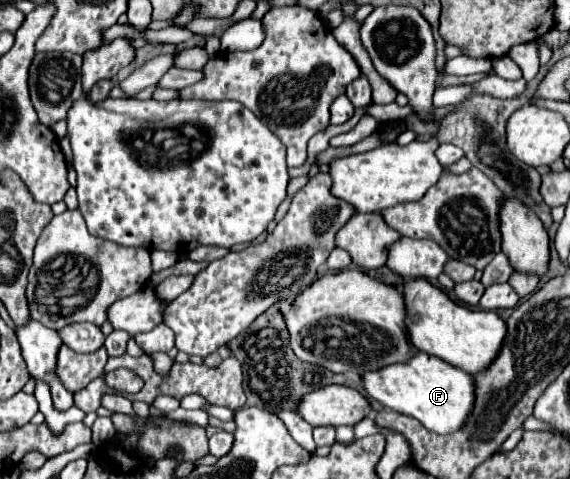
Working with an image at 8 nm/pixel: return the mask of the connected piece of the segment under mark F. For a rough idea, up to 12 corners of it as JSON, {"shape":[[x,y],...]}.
{"shape":[[425,352],[363,374],[371,398],[435,434],[461,430],[471,374]]}

